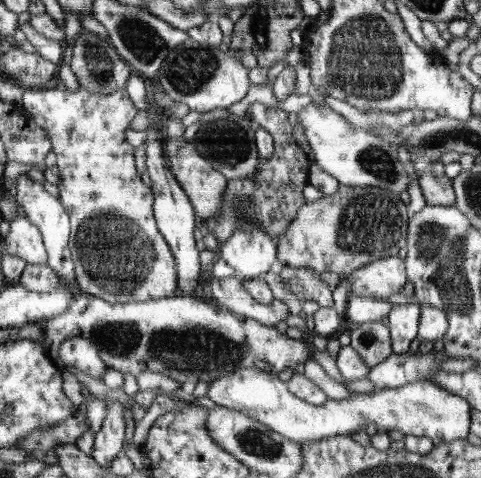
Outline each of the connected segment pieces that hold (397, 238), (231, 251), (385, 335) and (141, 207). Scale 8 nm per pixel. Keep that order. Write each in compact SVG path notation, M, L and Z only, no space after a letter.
M340 184L338 192L332 196L324 196L316 202L306 203L297 212L296 218L288 224L284 236L279 237L279 260L282 266L293 269L314 270L322 272L335 272L339 276L344 274L348 278L352 271L362 266L368 266L376 260L398 256L400 249L407 246L407 228L409 219L407 206L400 196L388 190L368 186L344 186Z
M245 222L224 242L218 252L238 277L263 279L276 262L276 244L272 237L255 222Z
M382 321L358 323L356 328L352 328L350 342L370 368L393 353L389 325Z
M82 85L78 86L75 92L70 91L66 87L57 86L52 89L24 89L22 93L23 107L26 108L27 114L35 120L39 127L50 136L54 149L52 152L56 155L58 170L60 171L60 181L58 186L58 198L67 209L69 218L71 219L71 234L69 241L69 250L72 254L72 260L75 266L75 278L78 290L106 302L116 304L126 304L127 302L136 302L142 300L152 300L166 297L173 297L178 287L178 264L175 260L175 254L170 248L167 239L159 230L158 220L155 218L154 203L155 195L152 188L148 188L144 184L142 176L138 175L138 168L134 166L134 156L132 156L132 146L126 142L126 130L130 127L130 122L136 116L136 106L132 103L126 88L114 91L109 95L101 95L100 93L92 93Z

